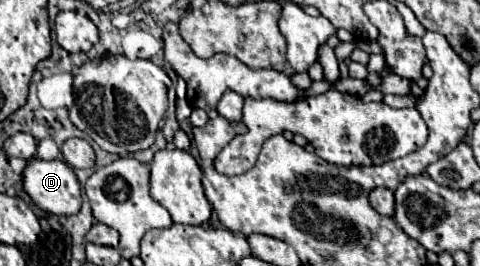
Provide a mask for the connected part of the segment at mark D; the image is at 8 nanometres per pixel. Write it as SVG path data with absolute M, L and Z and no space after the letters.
M30 160L24 170L24 190L48 214L72 216L80 210L80 184L62 160Z

